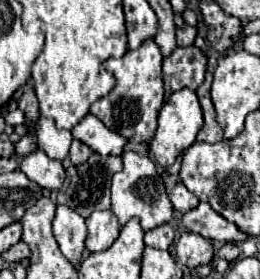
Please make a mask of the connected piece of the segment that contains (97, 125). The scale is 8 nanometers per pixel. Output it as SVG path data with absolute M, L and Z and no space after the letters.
M87 115L83 117L83 121L79 121L73 129L71 129L73 139L83 141L85 145L89 145L95 153L107 157L107 155L121 155L123 153L123 145L127 143L125 137L121 137L119 133L107 129L95 115Z

